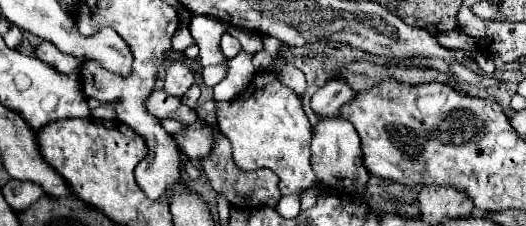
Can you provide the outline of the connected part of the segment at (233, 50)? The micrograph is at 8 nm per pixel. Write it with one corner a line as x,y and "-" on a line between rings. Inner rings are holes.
223,34
223,38
221,38
221,50
223,50
223,54
227,56
227,58
233,58
233,56
237,56
239,52
241,52
241,44
231,36
231,34

